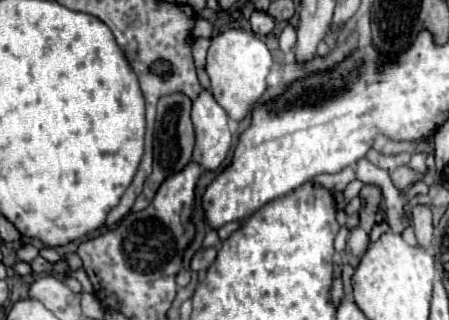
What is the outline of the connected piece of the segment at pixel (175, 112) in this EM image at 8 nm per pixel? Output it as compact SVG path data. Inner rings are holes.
M173 93L173 95L165 95L159 99L157 105L157 121L155 121L155 159L153 159L153 173L147 179L147 187L143 187L141 195L137 197L133 211L141 211L145 209L151 199L155 197L155 191L159 189L159 185L173 175L175 171L183 171L183 167L187 167L187 163L191 161L191 153L193 153L193 145L195 145L195 135L193 135L193 123L191 123L191 99L183 93Z

